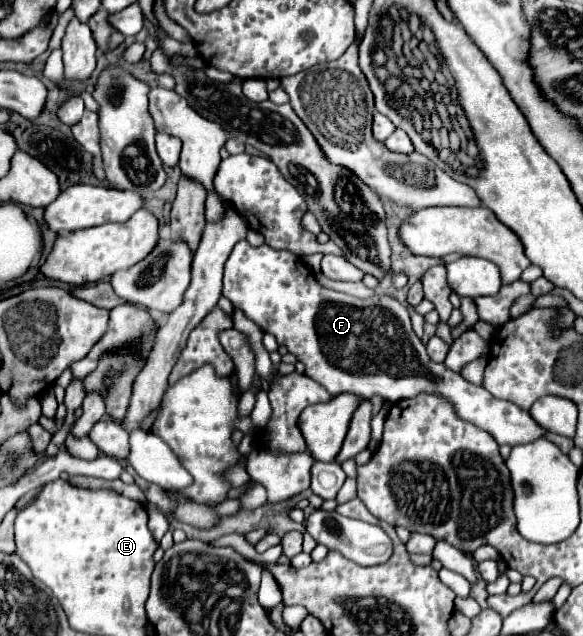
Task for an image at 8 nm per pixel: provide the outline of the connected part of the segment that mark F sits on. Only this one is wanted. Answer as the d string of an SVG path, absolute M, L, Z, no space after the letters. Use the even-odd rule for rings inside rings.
M245 240L237 242L233 252L225 262L223 276L223 296L231 300L235 308L241 308L249 320L253 320L263 332L269 332L277 338L279 344L285 344L291 354L295 354L305 364L305 374L319 382L329 394L337 396L343 392L355 394L359 398L371 398L375 394L385 400L397 402L403 398L413 398L419 394L437 394L443 400L449 400L457 412L457 416L465 422L479 426L489 432L499 444L527 444L543 436L545 430L537 426L537 422L529 416L529 412L521 410L513 402L493 398L483 386L475 386L467 382L461 374L445 368L443 362L435 362L429 358L425 344L415 336L409 320L409 312L395 298L385 294L377 294L375 298L355 298L343 292L335 292L323 288L303 260L291 252L277 252L267 244L253 248Z

